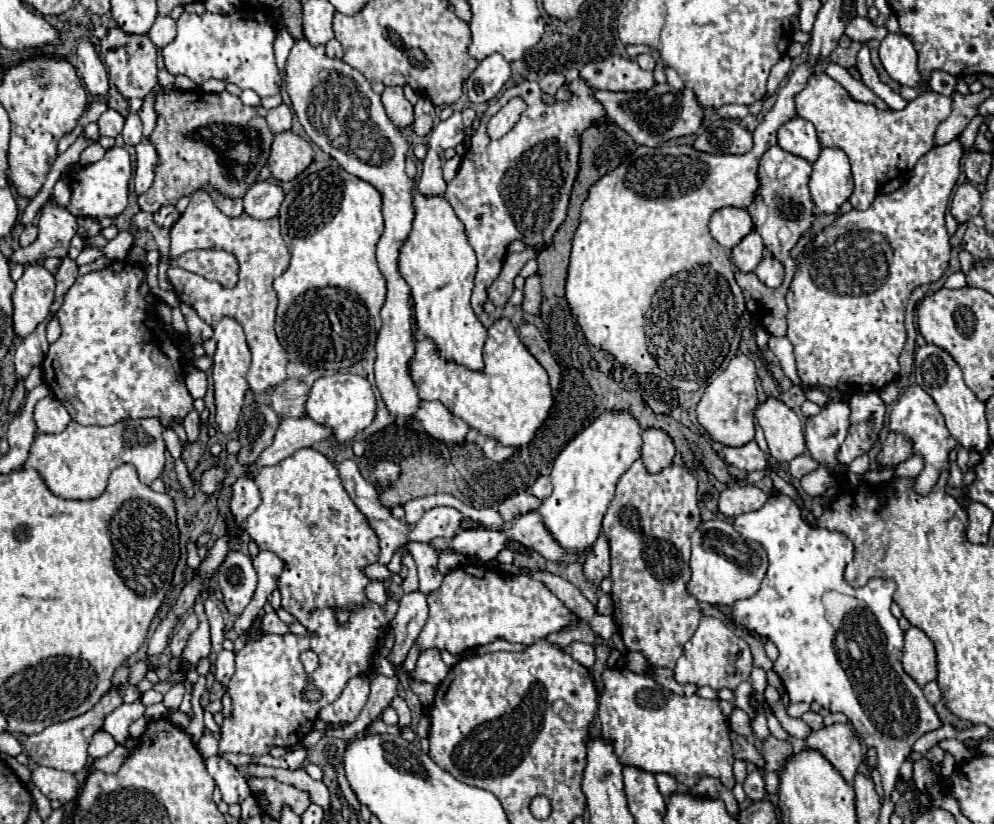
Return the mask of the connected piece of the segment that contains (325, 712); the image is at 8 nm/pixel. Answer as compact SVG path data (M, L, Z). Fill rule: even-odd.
M363 675L351 677L343 693L327 707L319 711L321 721L355 721L369 699L369 681Z

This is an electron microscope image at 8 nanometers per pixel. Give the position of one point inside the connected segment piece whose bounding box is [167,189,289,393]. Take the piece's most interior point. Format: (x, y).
(261, 253)

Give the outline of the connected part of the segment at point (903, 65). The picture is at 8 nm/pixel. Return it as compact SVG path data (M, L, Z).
M889 33L881 41L879 57L881 57L885 71L899 85L919 87L923 83L919 67L917 67L917 51L907 37L897 35L897 33Z

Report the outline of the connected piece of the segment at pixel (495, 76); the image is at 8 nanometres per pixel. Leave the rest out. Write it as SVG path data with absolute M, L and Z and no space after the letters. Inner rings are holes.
M493 53L479 61L477 69L467 79L467 95L471 103L487 103L491 101L511 77L511 65Z

